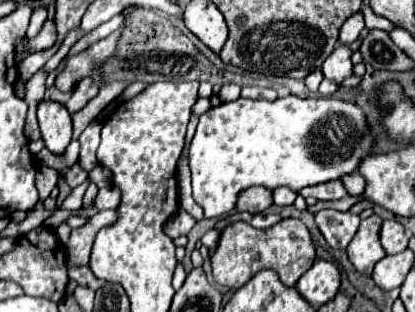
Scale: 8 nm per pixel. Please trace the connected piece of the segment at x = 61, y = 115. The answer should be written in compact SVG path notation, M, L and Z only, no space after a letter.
M58 101L38 103L38 123L46 147L52 153L64 153L72 137L72 119L68 109Z

